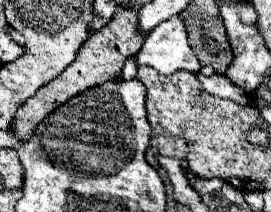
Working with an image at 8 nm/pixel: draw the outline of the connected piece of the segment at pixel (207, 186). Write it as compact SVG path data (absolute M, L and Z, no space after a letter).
M181 160L180 164L189 182L191 183L193 188L197 190L199 194L201 194L201 196L203 196L203 194L209 194L209 192L219 192L219 190L223 188L225 180L221 180L221 178L212 179L197 178L196 176L193 176L191 172L189 172L189 168L185 160Z

